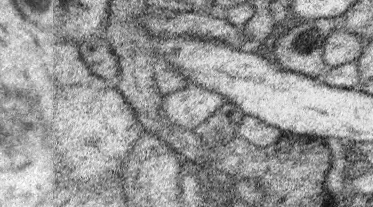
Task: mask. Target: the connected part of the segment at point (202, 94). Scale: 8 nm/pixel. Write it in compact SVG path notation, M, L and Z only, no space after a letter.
M190 82L188 89L170 94L164 103L165 115L184 131L197 130L222 106L230 102L222 93Z

